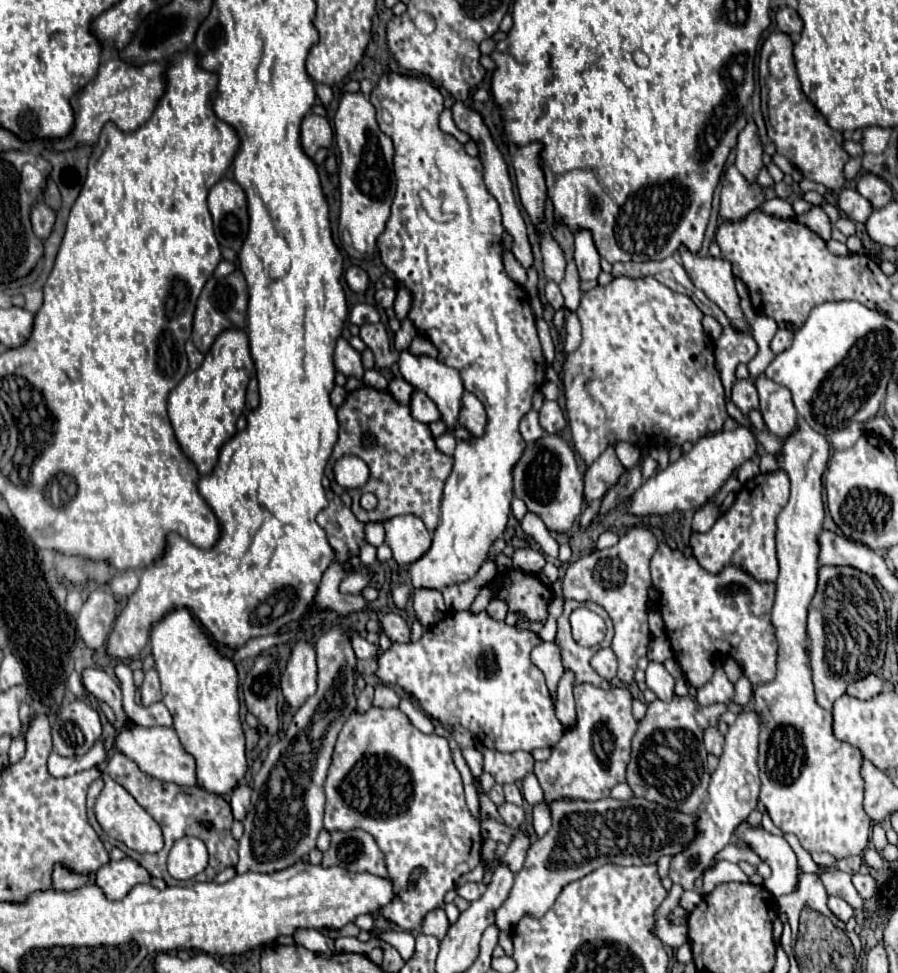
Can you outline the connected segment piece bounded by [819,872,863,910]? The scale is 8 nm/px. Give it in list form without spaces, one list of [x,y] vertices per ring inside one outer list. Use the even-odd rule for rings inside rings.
[[[819,872],[819,876],[821,876],[821,882],[825,884],[829,894],[841,896],[855,910],[863,906],[863,898],[857,894],[857,890],[851,882],[851,874],[845,874],[845,872]]]

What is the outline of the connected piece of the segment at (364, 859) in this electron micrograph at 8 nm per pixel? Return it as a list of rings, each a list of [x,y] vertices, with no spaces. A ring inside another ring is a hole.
[[[361,828],[331,832],[331,846],[323,854],[321,866],[345,866],[357,872],[371,872],[383,878],[387,876],[383,852],[375,838]]]

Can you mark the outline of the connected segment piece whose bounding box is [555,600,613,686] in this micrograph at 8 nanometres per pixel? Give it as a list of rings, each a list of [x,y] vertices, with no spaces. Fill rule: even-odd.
[[[565,600],[565,610],[561,614],[561,618],[557,620],[557,644],[561,646],[561,658],[563,658],[563,666],[567,670],[573,670],[575,672],[575,684],[581,684],[581,682],[589,682],[589,684],[595,684],[595,686],[609,686],[607,680],[603,680],[591,666],[591,658],[601,650],[601,648],[607,648],[611,644],[611,638],[613,638],[613,624],[611,624],[611,618],[609,614],[593,604],[593,602],[575,602],[575,600]],[[577,608],[589,608],[593,610],[595,614],[599,614],[605,624],[607,624],[607,634],[605,634],[605,640],[597,646],[591,646],[591,648],[583,648],[579,646],[573,636],[571,636],[571,626],[569,626],[569,614]]]

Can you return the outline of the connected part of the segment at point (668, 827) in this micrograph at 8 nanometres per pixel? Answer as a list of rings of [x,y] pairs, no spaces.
[[[533,772],[523,780],[523,798],[529,804],[545,804],[551,812],[553,824],[543,838],[531,844],[523,870],[517,872],[507,902],[497,910],[495,926],[505,932],[511,932],[513,926],[517,926],[521,918],[525,918],[525,914],[539,920],[545,910],[553,906],[555,898],[569,882],[575,882],[605,864],[637,866],[645,862],[657,862],[663,854],[673,856],[677,854],[677,850],[685,850],[685,842],[693,838],[695,816],[665,810],[655,802],[645,802],[645,798],[629,798],[625,802],[613,798],[601,798],[597,802],[547,802],[543,788],[539,786],[537,776]]]

